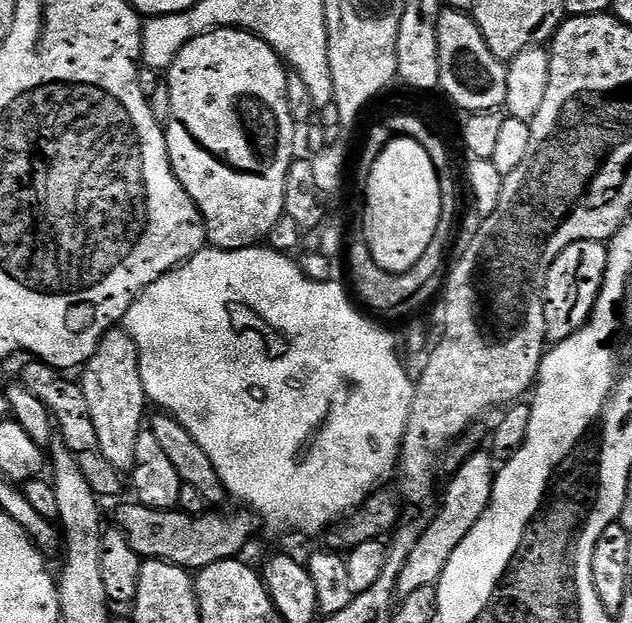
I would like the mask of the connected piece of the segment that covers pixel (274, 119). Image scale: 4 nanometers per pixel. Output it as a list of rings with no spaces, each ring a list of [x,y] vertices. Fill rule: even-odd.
[[[215,28],[213,32],[206,32],[203,36],[192,38],[180,54],[170,63],[168,69],[168,85],[171,90],[171,114],[164,124],[166,134],[166,149],[170,155],[170,165],[180,182],[180,186],[192,198],[192,202],[198,208],[198,215],[206,223],[206,239],[215,248],[226,248],[228,251],[237,248],[253,248],[259,242],[269,237],[272,226],[280,222],[280,218],[286,210],[284,202],[284,190],[288,182],[288,170],[296,159],[294,153],[294,131],[296,125],[290,107],[288,106],[288,68],[281,56],[274,51],[271,44],[266,43],[260,36],[240,28]]]

